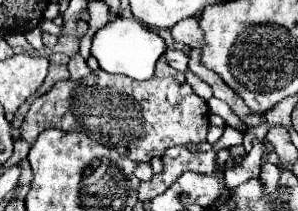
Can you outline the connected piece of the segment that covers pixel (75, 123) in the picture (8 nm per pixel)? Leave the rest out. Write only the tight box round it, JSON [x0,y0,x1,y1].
[20,55,208,162]

